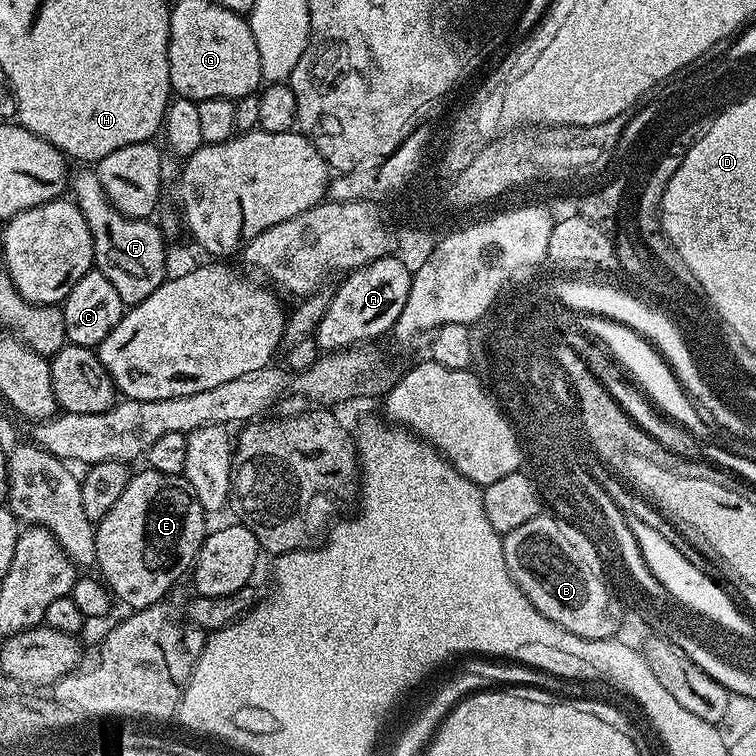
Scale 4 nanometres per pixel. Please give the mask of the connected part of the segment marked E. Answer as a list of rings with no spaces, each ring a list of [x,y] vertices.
[[[143,470],[129,479],[126,490],[122,490],[122,498],[110,506],[110,514],[106,514],[95,525],[96,529],[96,562],[100,568],[107,589],[117,601],[129,604],[129,609],[149,608],[161,603],[164,596],[180,580],[180,575],[193,567],[196,555],[206,535],[204,519],[206,513],[190,482],[183,475],[171,476],[151,470]]]

